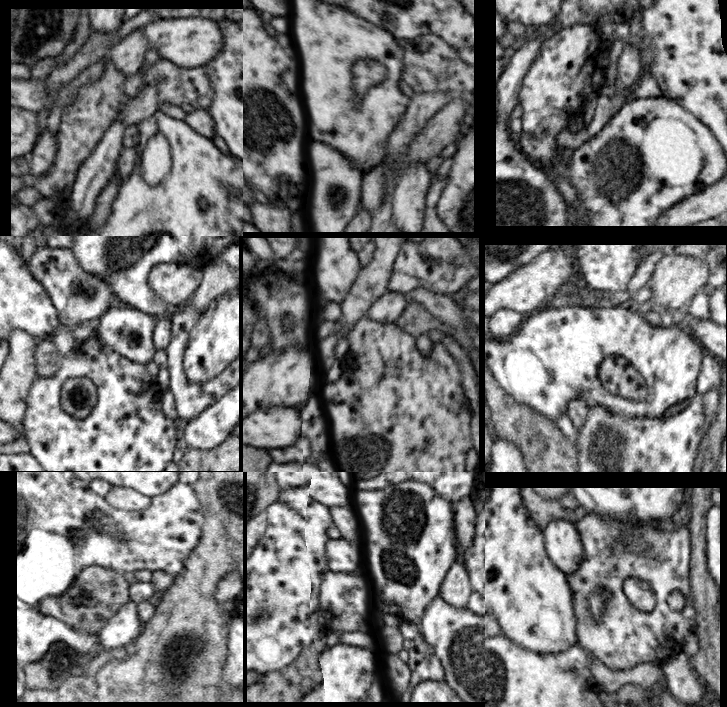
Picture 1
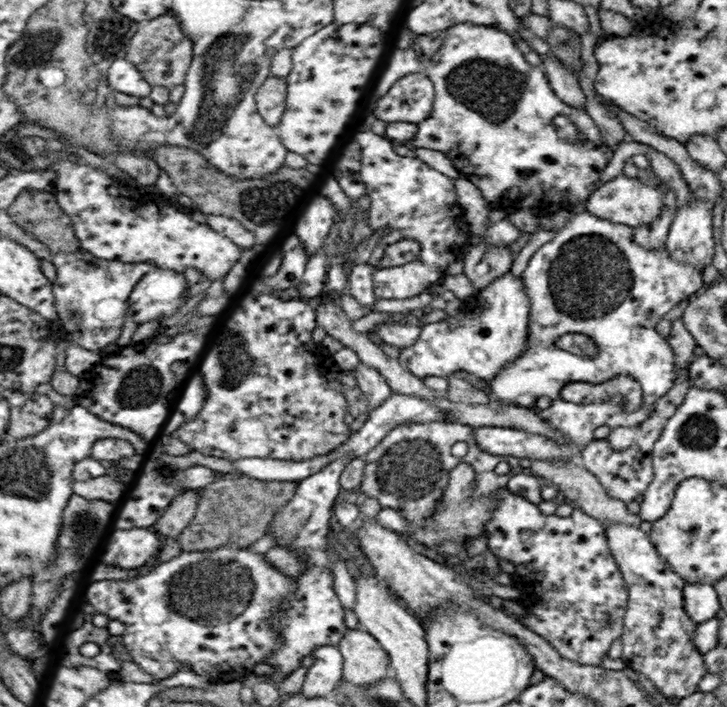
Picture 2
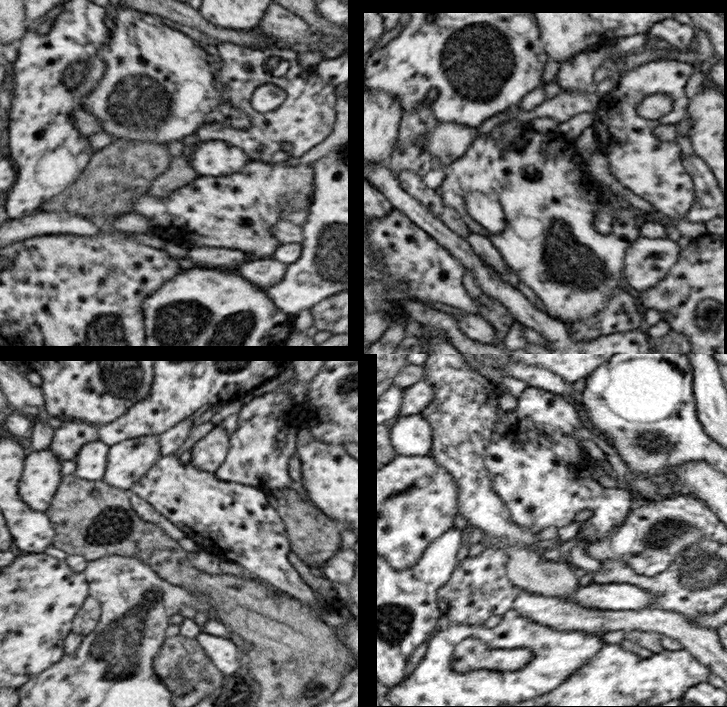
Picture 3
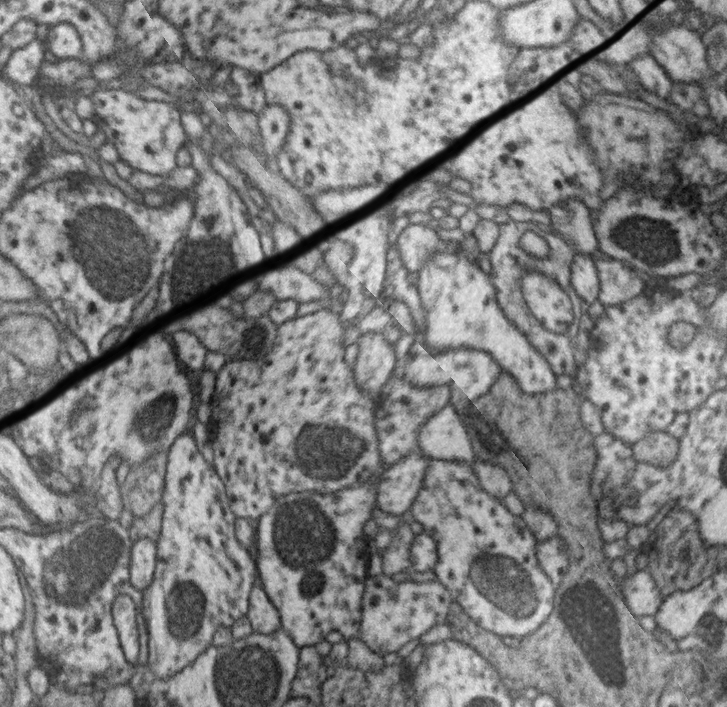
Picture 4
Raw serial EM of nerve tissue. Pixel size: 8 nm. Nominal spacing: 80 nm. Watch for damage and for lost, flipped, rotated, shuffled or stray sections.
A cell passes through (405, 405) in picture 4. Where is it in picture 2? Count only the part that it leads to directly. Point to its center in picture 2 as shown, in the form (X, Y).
(294, 258)

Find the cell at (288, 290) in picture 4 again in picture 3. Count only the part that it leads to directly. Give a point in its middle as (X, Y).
(700, 583)

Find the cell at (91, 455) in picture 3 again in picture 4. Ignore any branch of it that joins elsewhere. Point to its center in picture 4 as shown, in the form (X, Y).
(442, 438)

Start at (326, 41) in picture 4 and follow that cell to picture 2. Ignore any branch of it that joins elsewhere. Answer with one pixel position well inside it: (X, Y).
(702, 440)

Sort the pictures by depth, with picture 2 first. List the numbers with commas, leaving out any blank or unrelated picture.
2, 3, 1, 4

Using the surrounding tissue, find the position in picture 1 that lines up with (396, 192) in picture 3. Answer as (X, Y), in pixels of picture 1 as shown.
(147, 71)

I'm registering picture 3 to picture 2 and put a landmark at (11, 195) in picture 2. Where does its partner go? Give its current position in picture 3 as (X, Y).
(335, 555)

